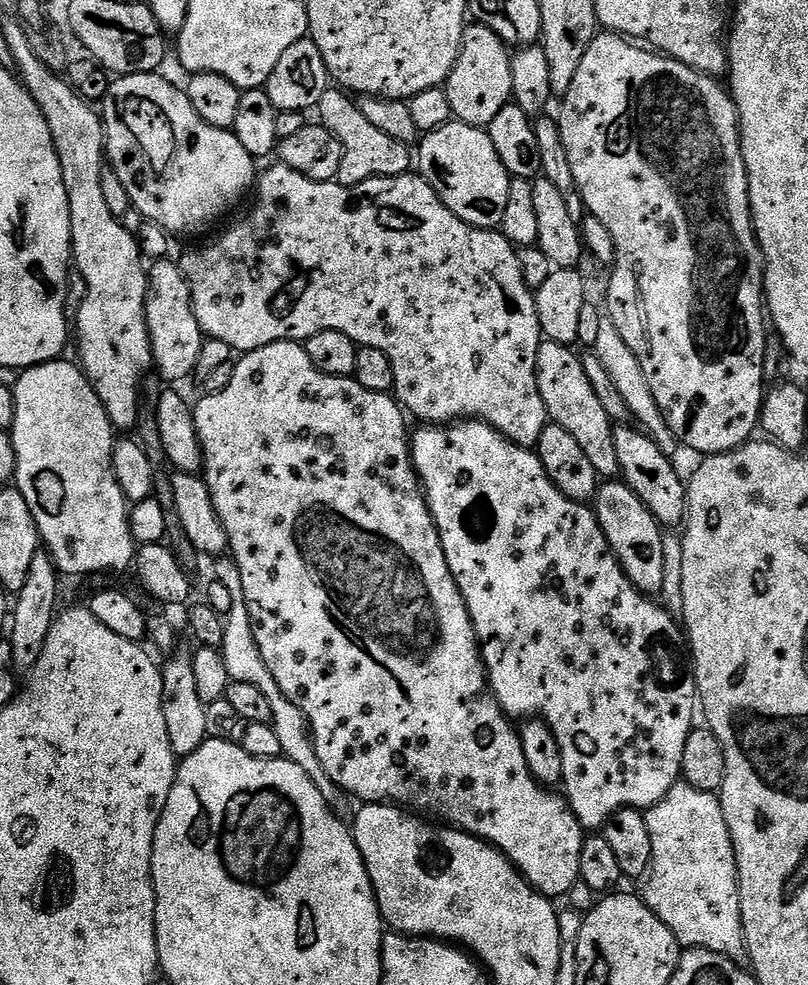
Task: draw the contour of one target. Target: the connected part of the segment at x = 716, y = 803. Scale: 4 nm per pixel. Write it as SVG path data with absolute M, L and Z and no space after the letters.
M677 782L644 817L652 847L652 866L642 891L648 908L670 926L685 949L705 948L743 961L746 949L736 855L719 795Z

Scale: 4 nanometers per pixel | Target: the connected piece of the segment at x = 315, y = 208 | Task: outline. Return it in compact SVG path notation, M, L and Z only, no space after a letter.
M273 162L268 169L259 173L254 185L256 205L248 212L245 220L228 228L213 244L204 249L196 248L178 263L182 274L188 280L194 314L200 329L207 339L226 342L233 353L253 352L262 346L270 346L279 340L303 342L322 330L338 330L346 334L357 346L382 350L394 366L395 399L409 417L417 416L428 426L448 426L453 422L481 420L496 432L501 432L510 442L521 444L523 448L535 449L542 438L542 430L549 424L546 402L538 390L538 350L542 343L542 333L538 322L538 310L533 289L526 286L522 278L522 262L516 245L504 237L503 232L490 228L475 228L462 218L458 218L444 205L442 198L419 174L403 176L376 176L354 186L346 186L330 180L311 180L290 166Z

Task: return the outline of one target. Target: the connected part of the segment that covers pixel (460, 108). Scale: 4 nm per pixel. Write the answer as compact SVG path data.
M469 23L464 29L458 58L442 85L445 94L450 98L453 117L459 123L487 129L488 124L494 122L498 110L502 110L512 100L511 65L509 45L485 24Z

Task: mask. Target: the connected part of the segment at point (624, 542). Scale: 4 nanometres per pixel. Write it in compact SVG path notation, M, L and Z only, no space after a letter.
M606 480L597 487L594 511L612 552L632 584L645 595L657 595L662 588L665 554L662 545L665 533L661 524L622 480Z

